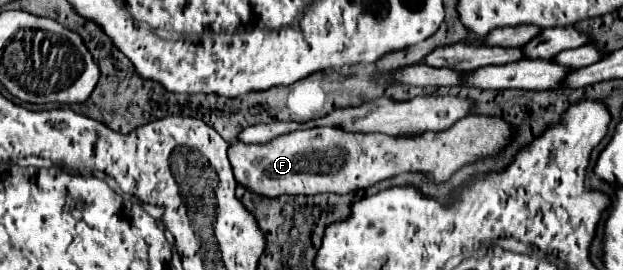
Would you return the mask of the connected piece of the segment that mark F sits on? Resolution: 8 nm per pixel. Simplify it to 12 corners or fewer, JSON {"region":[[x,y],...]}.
{"region":[[471,114],[413,138],[297,130],[235,142],[269,198],[349,194],[401,172],[443,182],[509,142]]}

